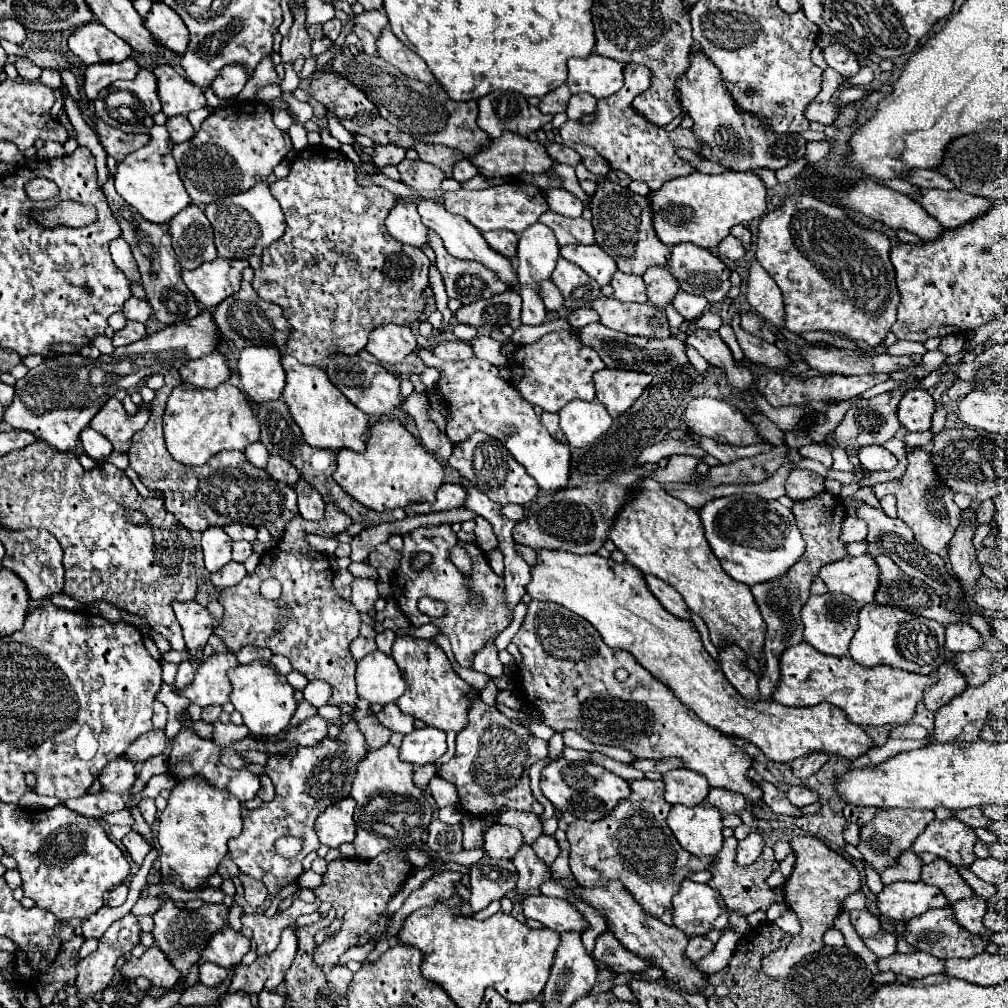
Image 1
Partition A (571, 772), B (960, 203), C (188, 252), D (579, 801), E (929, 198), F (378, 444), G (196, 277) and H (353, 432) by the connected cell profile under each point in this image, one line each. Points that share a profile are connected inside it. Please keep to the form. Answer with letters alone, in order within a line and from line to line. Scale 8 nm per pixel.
A D
B E
C
F
G
H

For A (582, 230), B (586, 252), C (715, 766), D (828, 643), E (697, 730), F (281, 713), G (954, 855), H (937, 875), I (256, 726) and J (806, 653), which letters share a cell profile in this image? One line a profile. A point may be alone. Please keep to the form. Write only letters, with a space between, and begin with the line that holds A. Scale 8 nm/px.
A
B
C E
D
F I
G
H
J

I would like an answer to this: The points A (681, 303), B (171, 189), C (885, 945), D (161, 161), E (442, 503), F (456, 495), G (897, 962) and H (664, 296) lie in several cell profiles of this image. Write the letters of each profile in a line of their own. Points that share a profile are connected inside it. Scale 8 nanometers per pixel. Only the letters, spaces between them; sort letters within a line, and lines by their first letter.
A
B D
C
E F
G
H

